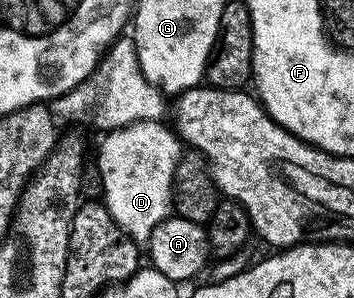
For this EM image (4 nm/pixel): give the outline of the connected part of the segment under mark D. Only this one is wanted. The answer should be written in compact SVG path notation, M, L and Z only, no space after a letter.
M141 120L124 128L107 131L101 136L102 144L98 147L98 164L96 170L102 181L101 198L112 217L120 224L123 231L135 241L149 240L152 229L165 219L171 218L175 206L175 181L178 158L184 147L177 134L165 122Z

